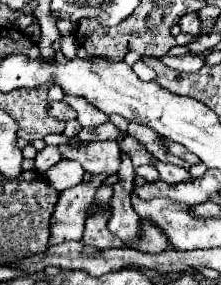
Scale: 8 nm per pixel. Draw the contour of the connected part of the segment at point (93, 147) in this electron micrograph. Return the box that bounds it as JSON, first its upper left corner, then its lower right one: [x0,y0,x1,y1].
[59,141,121,175]

